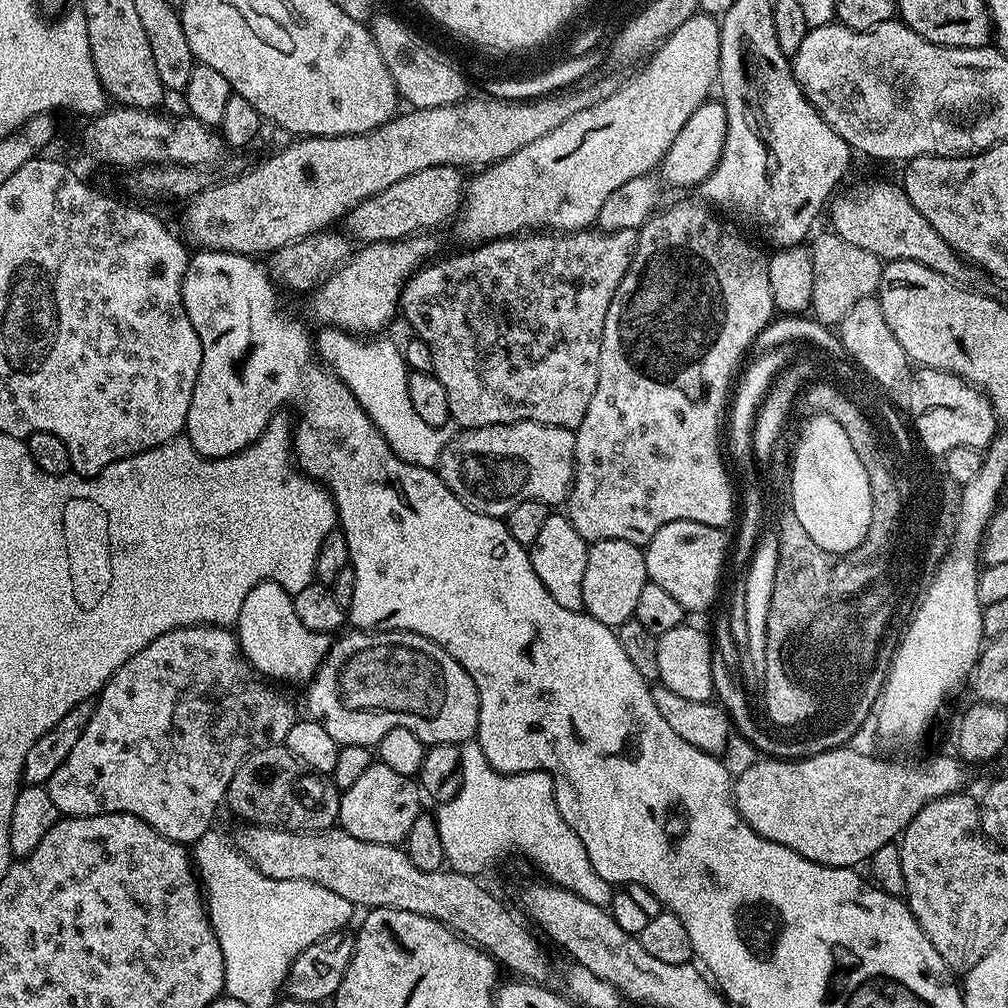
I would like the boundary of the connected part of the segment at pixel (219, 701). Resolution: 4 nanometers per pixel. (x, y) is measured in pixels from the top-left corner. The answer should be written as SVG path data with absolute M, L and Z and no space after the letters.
M195 624L189 628L175 628L150 642L139 656L131 656L123 666L116 671L106 683L104 689L98 693L95 708L89 724L81 732L81 737L75 743L73 750L60 766L54 771L53 776L46 783L50 802L54 802L57 813L61 817L69 816L97 816L98 814L134 814L142 818L158 834L170 838L174 842L185 846L195 845L202 834L206 834L213 827L212 819L216 811L225 803L230 778L234 778L234 770L258 748L266 748L269 744L283 745L286 734L290 734L290 726L294 726L298 719L296 708L292 700L283 692L283 687L269 682L261 676L248 659L244 657L244 651L240 648L240 642L236 638L235 631L228 626L215 624Z

